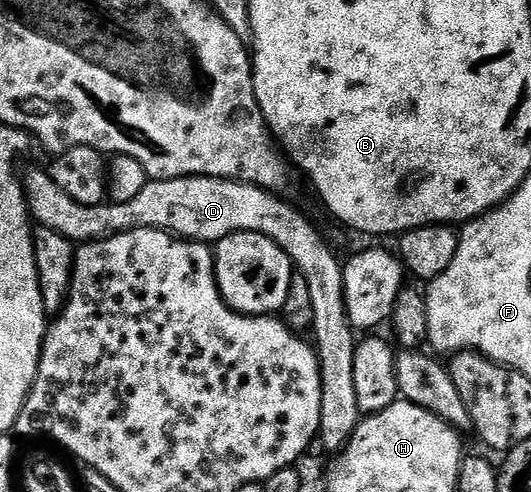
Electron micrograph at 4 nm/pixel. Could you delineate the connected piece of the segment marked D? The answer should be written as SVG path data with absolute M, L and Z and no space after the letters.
M44 167L33 168L24 173L25 200L29 204L30 217L40 227L55 230L55 234L63 234L63 238L74 242L86 240L102 240L120 232L128 232L131 228L162 228L180 236L182 240L200 240L216 242L236 232L254 232L271 238L289 255L294 269L307 278L307 286L311 294L311 310L313 311L313 327L311 340L317 349L317 357L321 363L321 381L323 382L323 406L319 414L321 427L319 439L326 453L336 454L344 448L351 434L357 429L358 422L363 418L359 397L355 395L355 350L359 343L355 330L349 324L345 309L345 287L343 286L343 264L335 253L329 249L321 232L300 212L292 208L280 195L266 189L257 188L254 184L242 184L236 180L214 180L212 176L184 176L178 180L150 179L126 204L106 202L99 206L83 206L83 202L75 202L61 189Z

